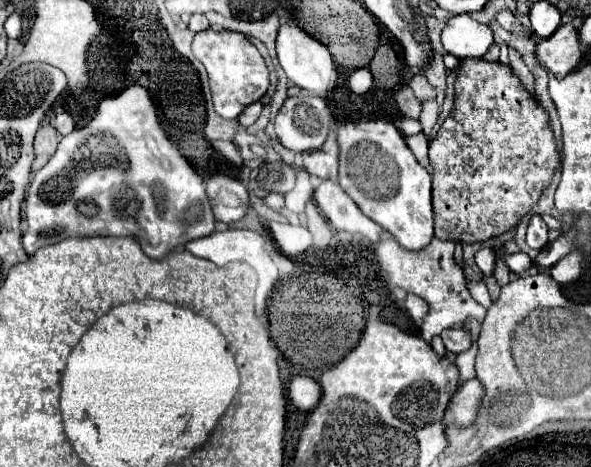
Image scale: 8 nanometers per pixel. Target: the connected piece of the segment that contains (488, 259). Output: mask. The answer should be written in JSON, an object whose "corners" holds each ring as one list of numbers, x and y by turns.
{"corners":[[481,249,475,255,475,263,479,265,479,269,481,269,481,273,485,277,493,275,493,269,495,269,495,251,493,249]]}

